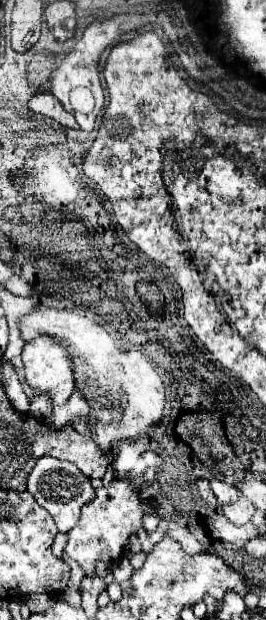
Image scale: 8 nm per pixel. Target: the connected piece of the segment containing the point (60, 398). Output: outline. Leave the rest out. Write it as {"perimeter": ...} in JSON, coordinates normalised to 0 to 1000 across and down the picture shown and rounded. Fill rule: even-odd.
{"perimeter":[[[147,542],[94,555],[86,561],[86,600],[94,616],[147,635],[169,635],[207,655],[244,652],[274,629],[274,584],[259,581],[229,552],[214,552],[214,571],[199,577],[177,571],[177,542]],[[139,613],[177,613],[154,619]]]}

